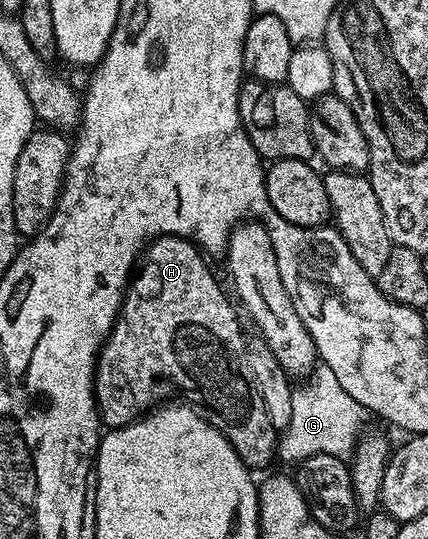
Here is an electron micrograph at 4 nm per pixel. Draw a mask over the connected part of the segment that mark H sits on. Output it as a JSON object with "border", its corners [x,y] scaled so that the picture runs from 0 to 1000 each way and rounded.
{"border":[[[381,436],[339,460],[329,505],[325,495],[304,516],[292,536],[292,557],[283,560],[283,577],[273,584],[273,601],[227,660],[227,688],[217,694],[227,763],[248,794],[292,792],[383,750],[402,725],[416,725],[423,733],[442,733],[439,746],[458,751],[479,779],[512,796],[521,811],[530,811],[575,866],[619,866],[629,857],[640,857],[652,801],[633,788],[633,774],[624,774],[624,759],[607,733],[572,698],[577,629],[563,623],[556,571],[535,564],[523,536],[507,527],[505,514],[488,505],[479,486],[481,475],[453,453],[414,436]]]}

